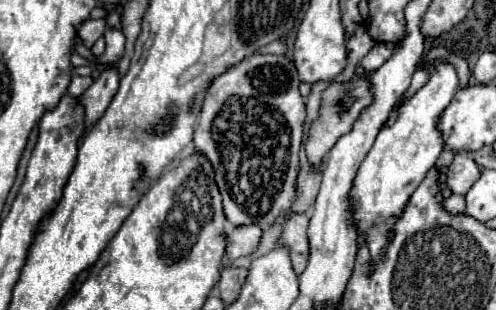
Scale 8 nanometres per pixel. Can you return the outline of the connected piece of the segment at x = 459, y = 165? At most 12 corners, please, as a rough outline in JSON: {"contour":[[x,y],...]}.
{"contour":[[456,154],[446,172],[452,194],[466,194],[478,180],[480,166]]}

